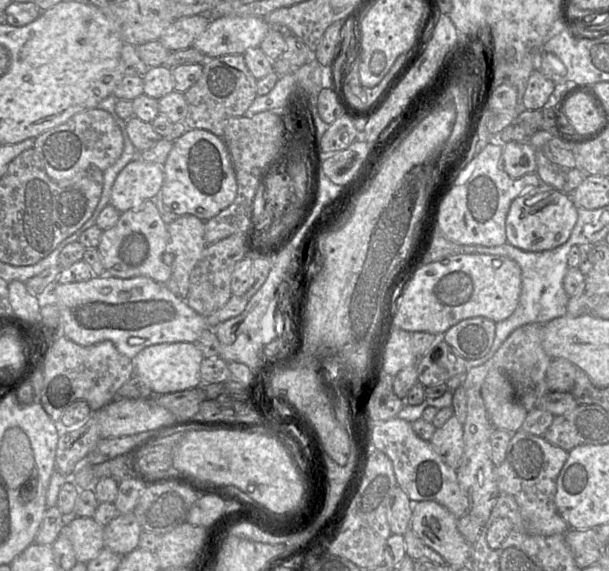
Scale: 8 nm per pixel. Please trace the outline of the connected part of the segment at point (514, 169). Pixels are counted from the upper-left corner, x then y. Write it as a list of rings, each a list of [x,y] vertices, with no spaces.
[[[510,141],[502,144],[503,170],[513,179],[518,179],[537,170],[537,151],[530,143]]]

